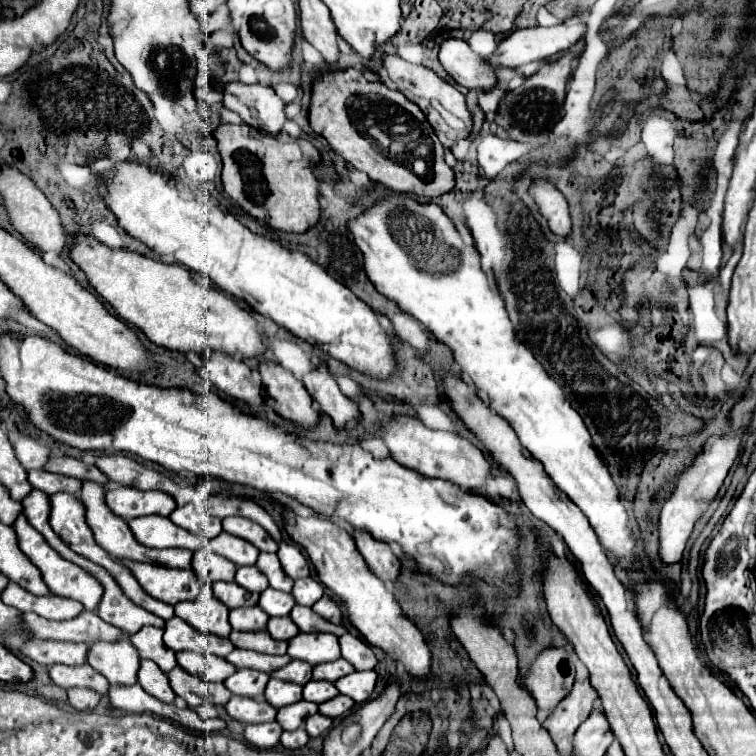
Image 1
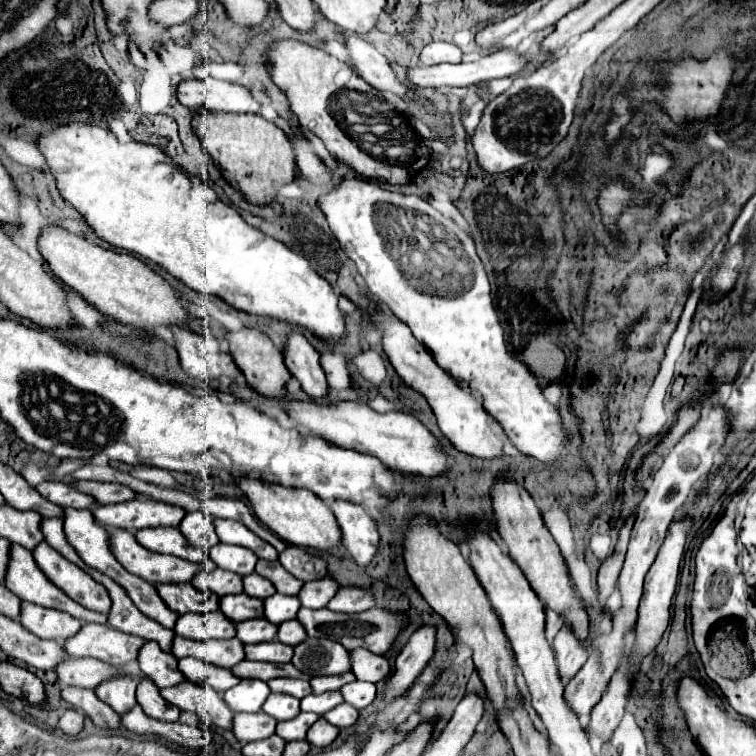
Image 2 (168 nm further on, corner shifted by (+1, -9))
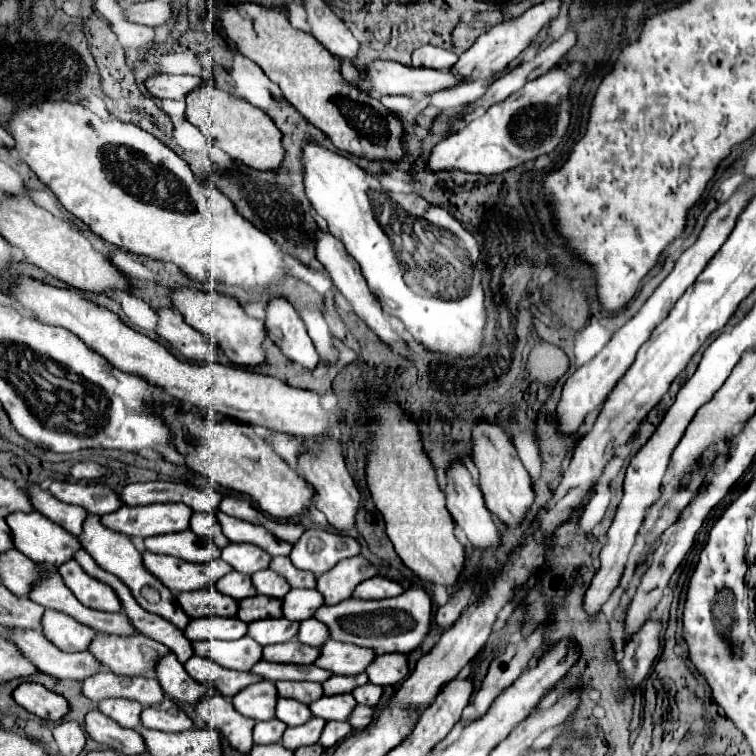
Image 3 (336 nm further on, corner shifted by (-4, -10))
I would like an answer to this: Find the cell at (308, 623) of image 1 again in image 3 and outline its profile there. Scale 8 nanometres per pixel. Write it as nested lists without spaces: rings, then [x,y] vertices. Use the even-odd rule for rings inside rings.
[[[412,588],[400,596],[384,598],[384,600],[346,598],[334,606],[324,604],[316,610],[314,618],[328,626],[332,640],[374,648],[378,652],[408,654],[416,650],[422,644],[424,636],[430,632],[430,612],[432,612],[432,602],[426,590]]]

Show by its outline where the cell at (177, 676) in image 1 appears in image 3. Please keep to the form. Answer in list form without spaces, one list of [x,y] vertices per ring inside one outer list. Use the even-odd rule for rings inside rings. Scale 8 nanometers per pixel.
[[[208,692],[206,698],[202,698],[196,704],[198,714],[202,716],[202,720],[216,728],[218,732],[224,734],[224,738],[240,752],[248,754],[252,748],[252,726],[254,720],[242,716],[240,712],[234,710],[232,702],[228,698],[224,698],[218,692]]]

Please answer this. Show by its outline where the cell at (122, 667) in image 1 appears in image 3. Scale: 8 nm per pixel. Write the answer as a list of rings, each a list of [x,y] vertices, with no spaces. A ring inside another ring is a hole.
[[[106,698],[106,700],[100,700],[98,702],[98,708],[106,716],[110,716],[118,724],[122,724],[124,728],[136,728],[140,724],[142,706],[138,702],[120,700],[120,698]]]

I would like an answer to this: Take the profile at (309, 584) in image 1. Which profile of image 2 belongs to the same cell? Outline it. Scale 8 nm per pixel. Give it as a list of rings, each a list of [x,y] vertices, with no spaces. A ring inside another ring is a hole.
[[[323,577],[323,579],[317,579],[317,581],[307,581],[303,585],[303,589],[299,591],[301,605],[309,607],[309,609],[323,609],[333,599],[337,589],[339,589],[339,583],[333,577]]]

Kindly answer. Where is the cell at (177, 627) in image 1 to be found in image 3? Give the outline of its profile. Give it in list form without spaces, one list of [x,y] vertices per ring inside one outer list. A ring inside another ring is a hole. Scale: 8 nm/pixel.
[[[242,636],[234,642],[206,640],[192,644],[194,654],[204,656],[228,670],[250,670],[262,658],[262,646],[250,636]]]

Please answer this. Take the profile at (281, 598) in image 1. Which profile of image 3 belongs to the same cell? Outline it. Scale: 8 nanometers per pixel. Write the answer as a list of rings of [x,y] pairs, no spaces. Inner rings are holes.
[[[290,590],[282,598],[282,616],[294,622],[302,622],[312,618],[320,604],[324,604],[324,598],[318,594],[318,590]]]

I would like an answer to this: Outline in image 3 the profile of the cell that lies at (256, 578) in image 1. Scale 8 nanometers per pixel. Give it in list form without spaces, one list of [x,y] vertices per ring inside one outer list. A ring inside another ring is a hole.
[[[272,570],[256,572],[256,574],[252,576],[252,584],[254,584],[254,588],[256,588],[258,594],[272,596],[272,598],[282,598],[282,596],[286,596],[286,592],[290,590],[288,582],[286,582],[280,574],[276,574],[276,572],[272,572]]]

